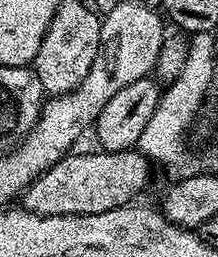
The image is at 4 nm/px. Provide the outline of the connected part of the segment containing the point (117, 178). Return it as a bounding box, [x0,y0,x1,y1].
[20,149,151,217]

